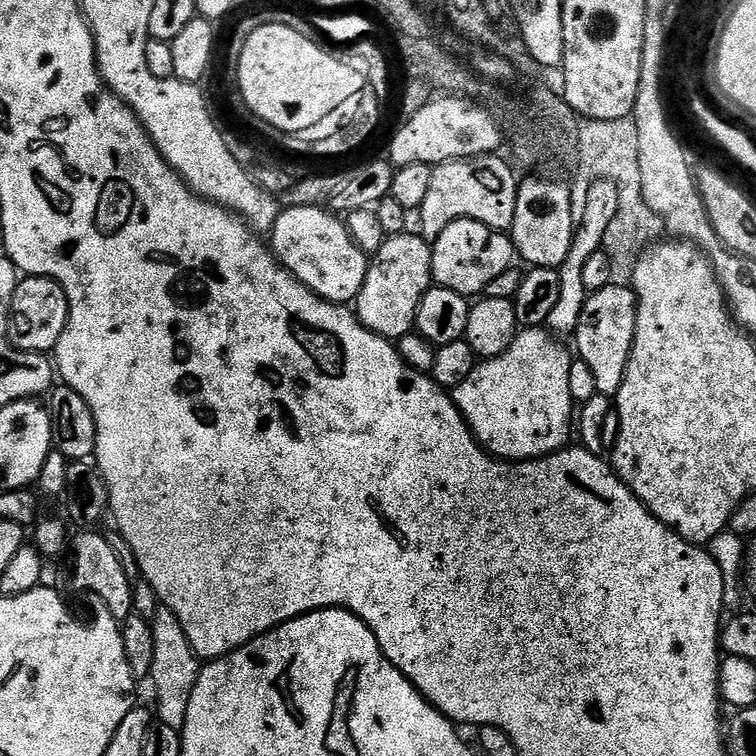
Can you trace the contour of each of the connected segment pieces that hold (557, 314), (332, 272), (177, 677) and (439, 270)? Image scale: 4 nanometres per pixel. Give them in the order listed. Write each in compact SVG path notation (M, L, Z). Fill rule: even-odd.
M596 178L593 181L593 184L588 188L588 193L584 196L584 216L582 212L578 220L576 236L572 239L572 249L566 262L558 270L560 273L560 293L554 310L550 310L550 318L546 325L548 332L557 338L571 337L575 333L578 322L582 318L584 303L590 295L586 290L586 282L582 280L582 272L586 270L586 262L590 262L592 255L603 249L606 234L617 223L622 212L618 186L614 186L614 182L609 180Z
M327 207L283 209L270 233L270 247L281 268L330 304L351 305L366 282L370 258L348 233L347 223Z
M161 606L150 619L154 630L154 666L150 673L152 692L156 695L154 716L159 723L170 726L170 730L183 733L190 694L200 677L202 661L190 646L186 630L182 630L182 622L178 622L174 610Z
M473 220L450 222L450 226L446 226L446 230L442 230L442 234L438 234L438 238L431 241L431 245L433 281L441 288L454 290L458 294L469 298L476 298L487 293L490 282L494 282L494 278L498 278L503 272L509 271L513 267L512 259L515 261L518 256L511 235L495 232L482 222L474 222Z

